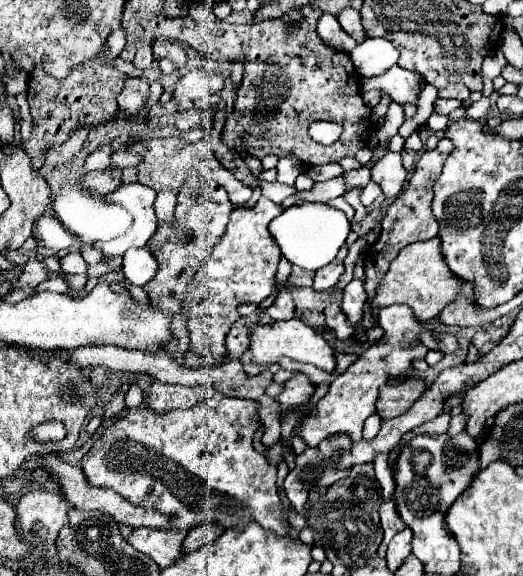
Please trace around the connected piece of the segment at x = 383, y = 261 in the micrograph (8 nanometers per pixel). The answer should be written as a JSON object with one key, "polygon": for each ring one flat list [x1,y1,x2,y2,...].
{"polygon":[[441,138,433,150,425,150,415,164,415,170,409,178,405,192,389,206,385,218,381,220,383,232,377,238,377,242,367,250,367,254,363,258,365,260,365,292,367,292,367,296,373,296,373,288,377,288,377,280,381,280,381,276,389,270,391,260,397,258,397,254,405,246,409,246,413,242,425,242,425,240,431,240,433,236,437,236,437,222,433,220,433,212,431,212,433,182,441,174,441,166,445,162,445,156,449,156,451,150,453,150,453,144,445,138]]}

